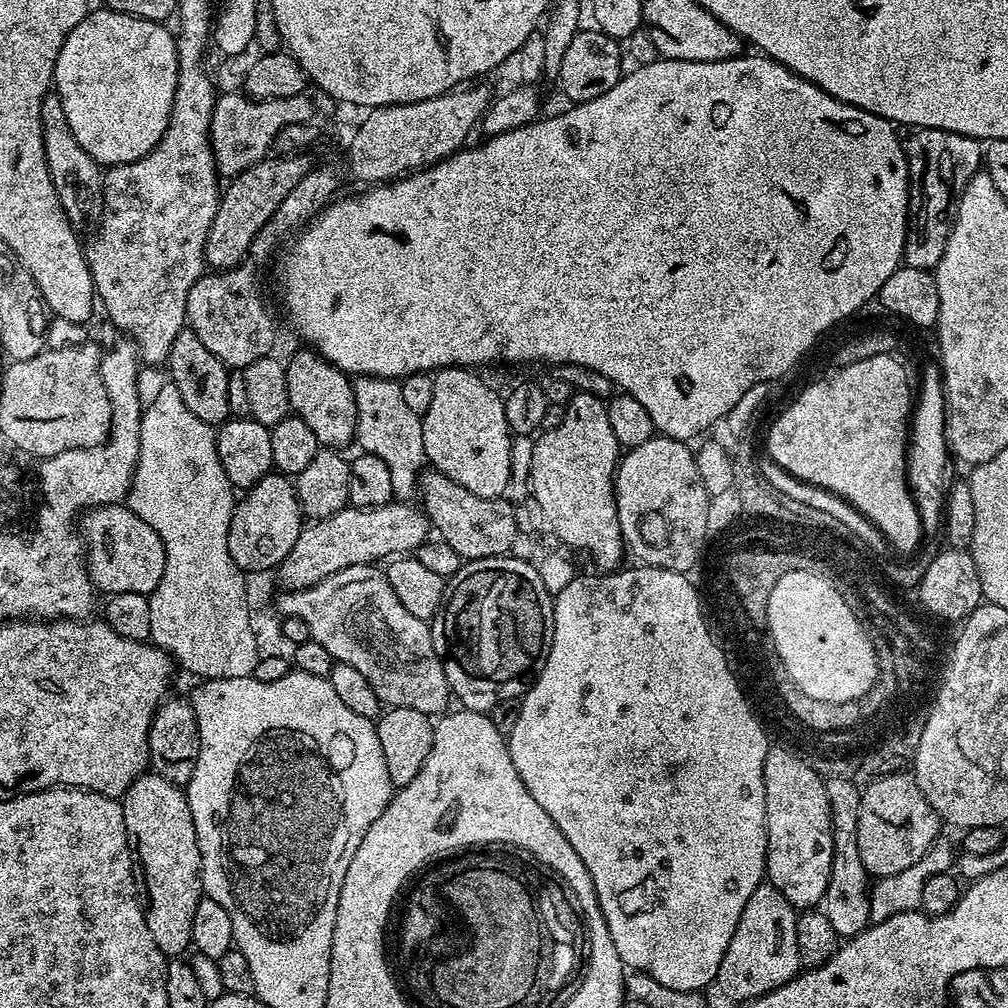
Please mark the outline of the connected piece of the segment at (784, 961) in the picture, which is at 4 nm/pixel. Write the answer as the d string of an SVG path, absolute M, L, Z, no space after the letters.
M762 882L758 885L746 902L746 910L742 910L742 918L738 918L734 938L730 938L726 954L722 954L722 966L718 966L714 984L720 987L722 995L737 1002L756 1000L800 975L797 915L797 909L782 898L773 884Z

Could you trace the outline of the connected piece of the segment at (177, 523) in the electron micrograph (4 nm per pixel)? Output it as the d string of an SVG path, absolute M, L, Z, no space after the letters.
M164 382L164 385L157 390L152 396L152 401L147 401L146 407L143 409L140 418L140 449L138 450L138 462L136 469L132 475L132 484L128 488L126 497L126 507L134 514L138 514L138 518L142 518L142 522L146 522L146 526L151 526L154 534L158 534L158 538L162 538L164 543L164 553L166 554L166 566L162 570L162 578L158 582L158 586L154 586L154 590L148 593L147 598L150 602L150 640L157 648L161 648L172 657L177 665L180 664L188 672L200 676L201 681L217 680L218 678L246 678L252 675L255 664L258 663L261 656L254 644L254 633L250 630L250 618L248 610L250 607L250 591L248 592L248 584L246 574L234 562L234 558L230 558L230 542L228 535L230 534L230 522L232 515L238 503L237 493L232 487L230 478L226 478L226 470L222 470L222 462L218 462L218 446L216 445L216 428L211 424L202 422L202 418L197 418L195 414L190 414L186 402L182 402L182 394L178 394L178 386L174 386L171 382Z

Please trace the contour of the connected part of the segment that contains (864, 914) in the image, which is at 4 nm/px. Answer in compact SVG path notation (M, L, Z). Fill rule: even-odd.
M833 779L830 785L824 785L826 790L826 802L830 802L830 814L832 815L832 841L834 842L834 854L830 866L830 882L826 886L826 894L822 901L822 910L826 918L834 926L837 937L851 938L863 932L870 923L870 877L866 866L862 866L862 858L858 858L858 810L862 810L860 794L861 785L846 779Z

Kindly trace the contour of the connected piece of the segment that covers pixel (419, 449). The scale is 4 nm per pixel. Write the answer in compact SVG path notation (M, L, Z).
M362 376L355 381L354 387L358 406L355 443L360 444L358 446L360 452L374 454L378 458L382 458L382 462L386 462L386 466L390 466L390 483L394 485L393 497L404 502L411 501L417 495L420 477L426 468L424 447L422 446L422 418L418 414L414 414L414 410L407 408L406 402L402 399L400 380L387 380L381 376Z

